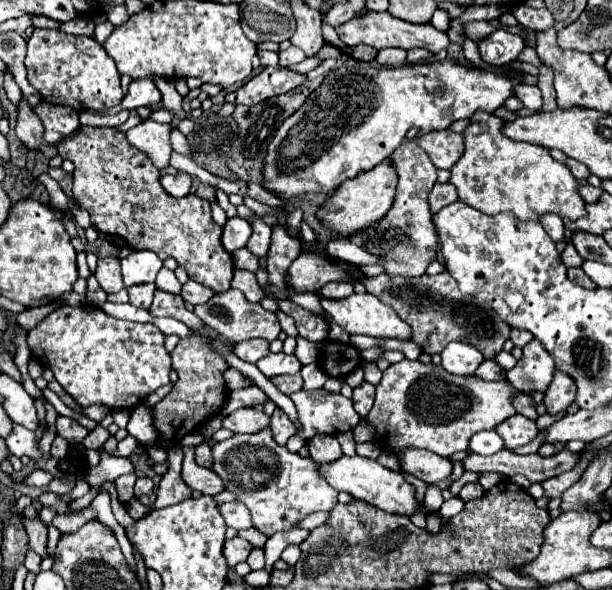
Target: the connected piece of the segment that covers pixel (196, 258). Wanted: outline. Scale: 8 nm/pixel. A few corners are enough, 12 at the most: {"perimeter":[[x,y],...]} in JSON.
{"perimeter":[[116,127],[56,149],[98,233],[230,289],[210,203],[168,195]]}

